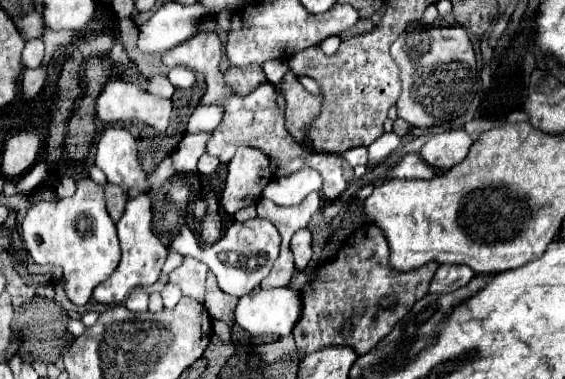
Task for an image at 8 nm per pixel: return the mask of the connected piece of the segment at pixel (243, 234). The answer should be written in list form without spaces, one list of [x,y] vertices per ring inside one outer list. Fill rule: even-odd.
[[[254,218],[248,222],[230,224],[230,228],[222,234],[222,238],[218,242],[214,242],[212,246],[200,248],[192,230],[182,226],[182,230],[178,230],[178,234],[174,234],[174,238],[170,242],[170,250],[184,254],[184,256],[190,254],[190,256],[206,262],[206,266],[218,278],[218,286],[224,292],[240,298],[244,294],[250,294],[268,276],[268,272],[280,252],[280,234],[268,220]]]

